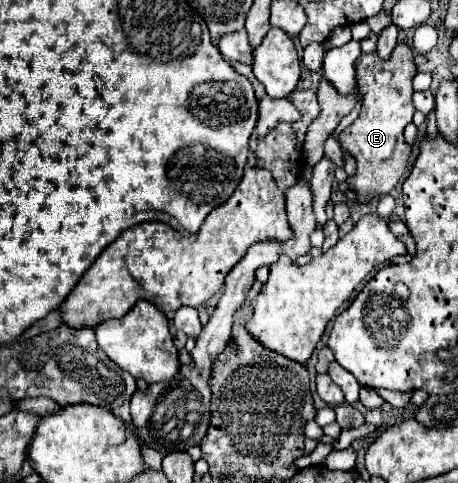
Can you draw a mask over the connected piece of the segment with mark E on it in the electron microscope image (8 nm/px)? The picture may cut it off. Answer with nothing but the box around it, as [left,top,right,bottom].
[339,44,415,204]

